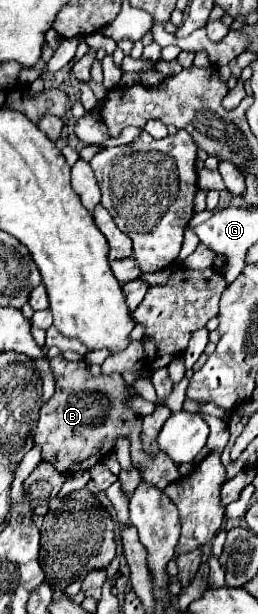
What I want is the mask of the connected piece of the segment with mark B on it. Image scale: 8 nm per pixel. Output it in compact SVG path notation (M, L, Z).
M61 354L57 358L51 360L51 370L53 370L53 378L55 378L55 394L51 396L51 400L47 404L43 404L41 408L41 418L39 418L39 424L37 424L37 430L35 430L35 436L33 436L33 442L35 446L39 448L41 446L41 452L43 452L43 460L53 464L61 474L73 474L77 472L83 464L85 468L89 470L91 466L95 466L97 462L101 462L103 458L109 456L111 452L111 446L115 442L115 438L119 434L127 434L131 438L131 446L133 446L133 462L135 464L143 464L143 480L145 482L151 482L155 484L157 488L165 490L167 484L175 482L179 478L179 470L177 466L171 462L171 458L165 454L165 452L157 452L153 454L149 460L143 460L141 462L141 456L149 456L143 446L141 446L141 416L135 414L131 408L123 406L123 398L127 398L129 394L129 388L127 388L127 382L121 378L121 374L109 374L109 376L91 376L89 372L89 366L83 362L83 360L77 360L77 362L67 362Z

